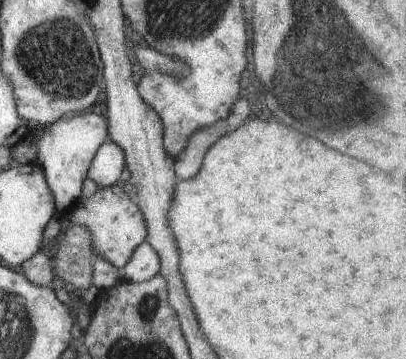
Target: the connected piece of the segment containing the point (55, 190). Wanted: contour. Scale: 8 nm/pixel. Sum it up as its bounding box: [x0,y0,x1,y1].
[34,112,109,214]

